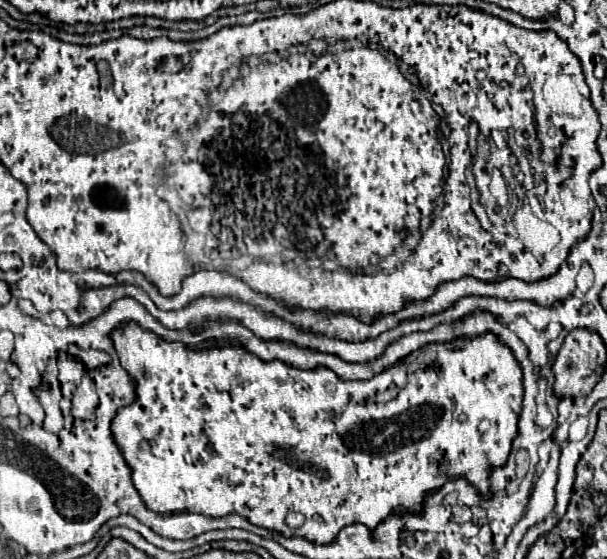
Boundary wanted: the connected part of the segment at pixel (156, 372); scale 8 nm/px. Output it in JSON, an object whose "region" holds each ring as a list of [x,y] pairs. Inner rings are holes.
{"region":[[[128,323],[122,329],[112,333],[114,347],[118,351],[122,367],[130,373],[130,377],[138,383],[138,399],[120,409],[116,419],[112,421],[112,433],[116,443],[122,449],[122,455],[126,463],[132,469],[132,481],[144,499],[144,503],[160,513],[202,513],[208,517],[224,517],[230,513],[238,513],[246,517],[250,523],[266,527],[270,531],[280,531],[282,535],[302,535],[314,543],[330,543],[336,539],[338,531],[352,523],[364,523],[366,527],[374,529],[382,519],[386,519],[390,513],[402,513],[402,511],[420,511],[422,499],[428,491],[438,489],[444,481],[450,477],[466,477],[466,475],[490,475],[490,469],[496,465],[504,465],[506,457],[510,453],[512,439],[516,437],[516,423],[522,409],[522,367],[514,359],[512,351],[498,343],[498,339],[492,333],[486,333],[478,339],[458,339],[454,343],[432,343],[424,349],[408,355],[402,363],[396,367],[368,379],[368,381],[340,381],[330,369],[316,369],[316,371],[296,371],[282,361],[272,363],[258,363],[258,357],[250,355],[248,351],[240,347],[212,347],[206,351],[192,351],[182,343],[164,343],[158,335]],[[482,419],[490,421],[490,429],[486,433],[478,433],[478,425]],[[288,513],[302,513],[306,517],[304,525],[298,529],[290,529],[286,525]]]}

